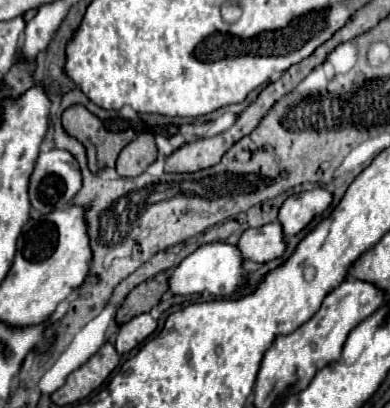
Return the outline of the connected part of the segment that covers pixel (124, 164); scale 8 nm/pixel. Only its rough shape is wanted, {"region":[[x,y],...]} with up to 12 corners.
{"region":[[143,132],[121,150],[115,170],[133,178],[157,158],[153,134]]}

